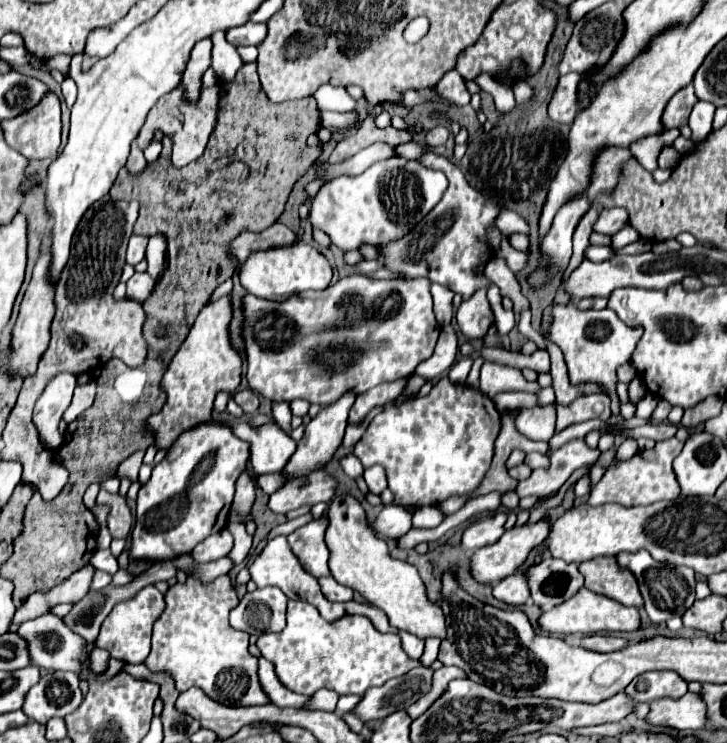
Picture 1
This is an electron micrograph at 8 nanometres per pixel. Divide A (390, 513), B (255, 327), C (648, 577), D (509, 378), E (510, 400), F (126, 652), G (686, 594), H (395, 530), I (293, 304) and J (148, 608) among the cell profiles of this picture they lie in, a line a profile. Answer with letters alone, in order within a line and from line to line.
A H
B I
C G
D
E
F J

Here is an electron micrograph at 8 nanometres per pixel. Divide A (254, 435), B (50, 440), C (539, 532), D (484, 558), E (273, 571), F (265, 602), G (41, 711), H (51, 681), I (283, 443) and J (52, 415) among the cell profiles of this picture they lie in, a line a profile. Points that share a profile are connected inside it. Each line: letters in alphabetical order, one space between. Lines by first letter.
A I
B J
C D
E
F
G H

